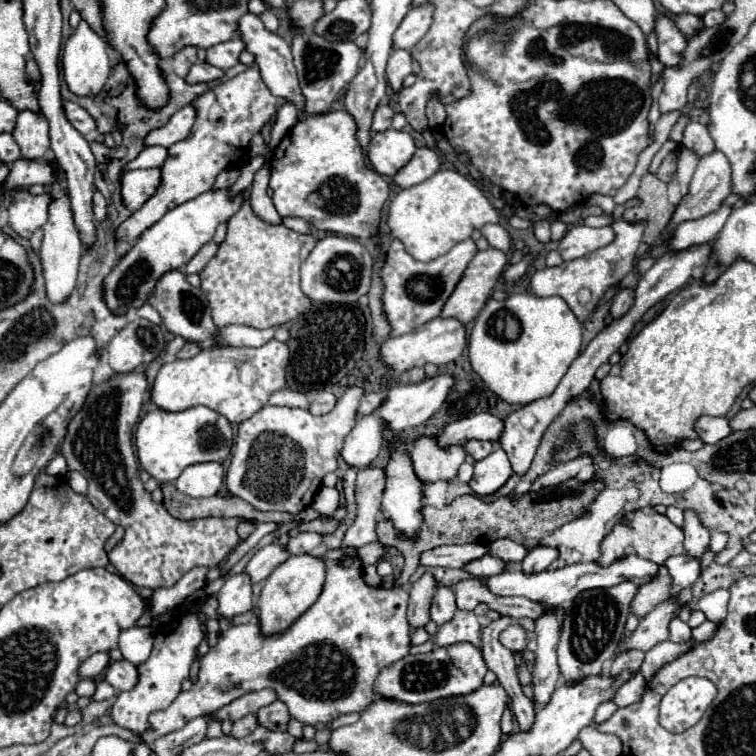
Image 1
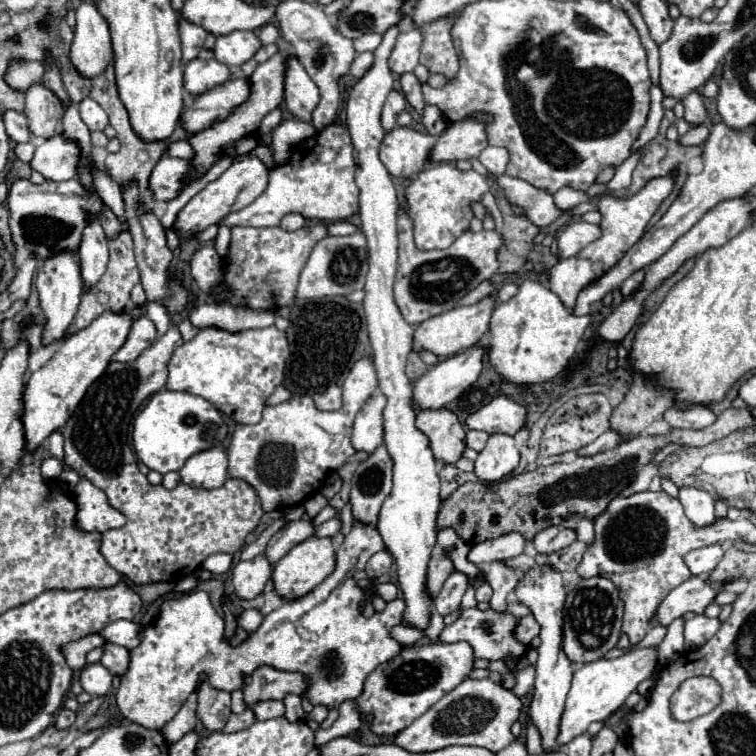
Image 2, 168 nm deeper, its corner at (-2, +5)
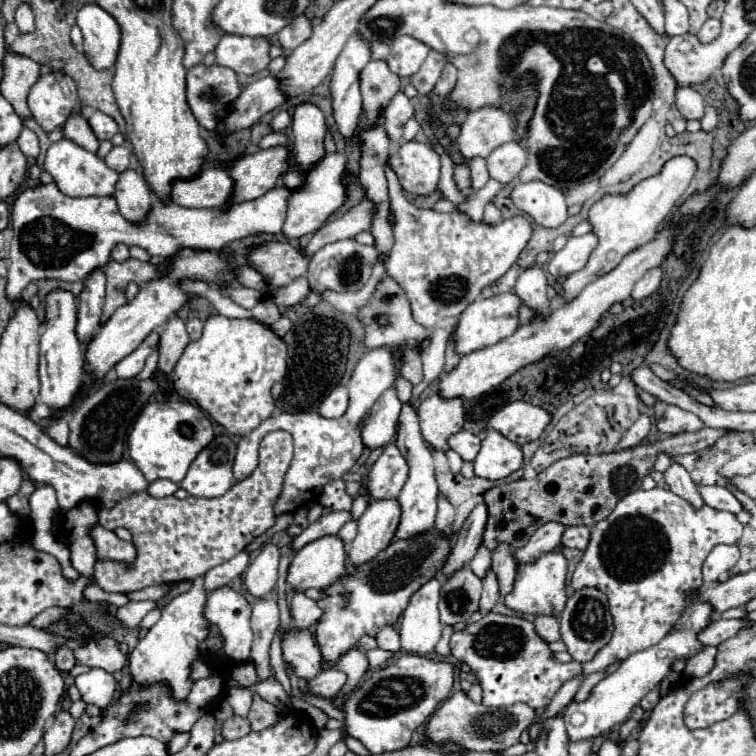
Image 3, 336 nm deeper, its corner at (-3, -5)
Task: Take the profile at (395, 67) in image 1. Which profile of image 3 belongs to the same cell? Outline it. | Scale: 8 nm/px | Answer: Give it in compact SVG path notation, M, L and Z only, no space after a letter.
M403 35L403 37L393 41L391 53L387 57L387 65L399 77L411 77L411 75L415 75L419 71L421 63L429 55L429 51L431 49L425 43Z

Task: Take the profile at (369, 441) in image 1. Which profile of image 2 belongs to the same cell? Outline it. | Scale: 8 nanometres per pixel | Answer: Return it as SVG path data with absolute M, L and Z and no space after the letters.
M374 393L370 401L358 411L352 429L352 445L356 451L372 453L382 443L382 409L386 405L386 397L382 393Z

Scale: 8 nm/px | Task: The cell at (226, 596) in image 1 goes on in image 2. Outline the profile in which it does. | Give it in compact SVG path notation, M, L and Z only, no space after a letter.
M258 555L250 561L240 561L232 569L232 585L234 595L242 601L250 601L258 597L272 575L272 565L264 555Z

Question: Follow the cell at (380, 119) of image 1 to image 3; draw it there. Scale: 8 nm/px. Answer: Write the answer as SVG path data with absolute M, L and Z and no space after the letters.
M399 91L389 107L385 109L385 131L391 141L399 141L403 135L403 125L413 117L413 103L405 97L403 91Z

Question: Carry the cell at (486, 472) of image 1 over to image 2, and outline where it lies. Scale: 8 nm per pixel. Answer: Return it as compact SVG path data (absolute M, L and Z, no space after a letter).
M504 433L490 435L486 447L478 453L476 459L476 477L484 483L500 481L502 477L510 475L520 461L520 453L514 447L514 439Z

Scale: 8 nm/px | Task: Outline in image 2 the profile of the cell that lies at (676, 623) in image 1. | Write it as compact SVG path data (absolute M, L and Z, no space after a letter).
M696 615L684 623L684 645L686 649L702 647L716 631L720 629L718 619L708 619L704 615Z

